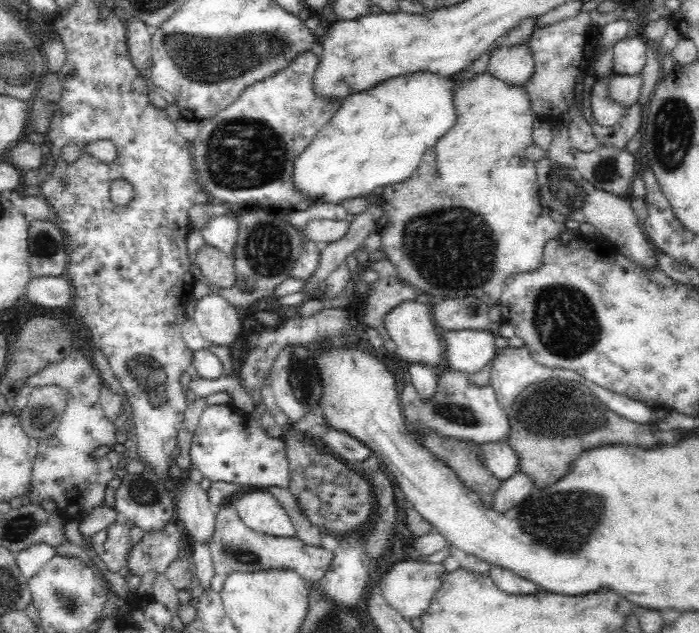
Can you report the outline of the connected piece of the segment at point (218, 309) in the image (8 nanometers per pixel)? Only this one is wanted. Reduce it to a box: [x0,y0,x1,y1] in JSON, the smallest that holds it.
[192,292,242,347]

